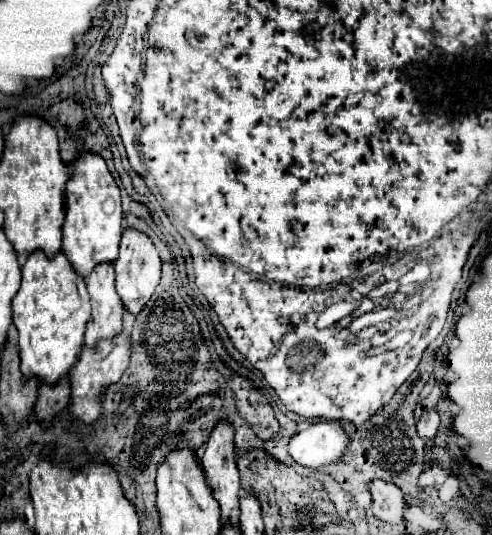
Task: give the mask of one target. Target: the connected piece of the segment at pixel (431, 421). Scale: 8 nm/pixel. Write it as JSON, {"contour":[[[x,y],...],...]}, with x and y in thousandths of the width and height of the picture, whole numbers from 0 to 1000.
{"contour":[[[864,768],[860,779],[848,791],[848,806],[860,821],[880,821],[884,817],[884,798],[888,798],[888,768]]]}

